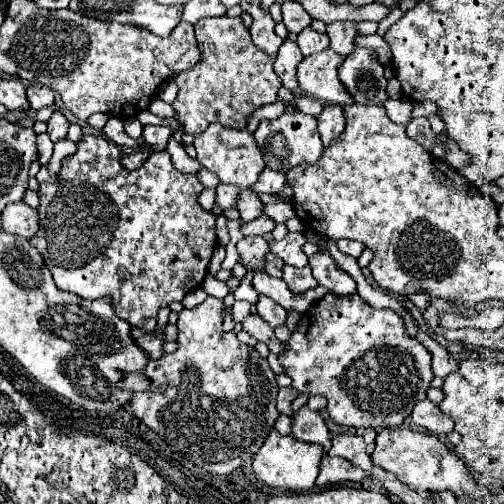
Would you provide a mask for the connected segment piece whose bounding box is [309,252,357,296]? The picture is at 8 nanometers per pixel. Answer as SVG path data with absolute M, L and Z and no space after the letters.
M317 252L315 256L309 258L309 266L313 268L313 278L335 296L357 294L357 282L337 266L331 254Z

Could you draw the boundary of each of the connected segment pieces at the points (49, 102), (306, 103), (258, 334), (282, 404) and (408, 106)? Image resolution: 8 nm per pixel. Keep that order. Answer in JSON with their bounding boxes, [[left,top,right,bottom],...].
[[27,86,55,110],[295,96,323,116],[241,314,283,354],[277,388,297,414],[383,98,413,126]]

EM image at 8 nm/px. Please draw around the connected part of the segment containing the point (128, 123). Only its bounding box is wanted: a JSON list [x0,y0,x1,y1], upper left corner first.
[125,118,143,140]

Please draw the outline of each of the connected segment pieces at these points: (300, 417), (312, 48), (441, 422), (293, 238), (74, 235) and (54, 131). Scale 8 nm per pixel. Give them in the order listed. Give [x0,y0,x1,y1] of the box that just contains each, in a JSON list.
[[291,406,331,452],[297,28,329,56],[411,400,453,436],[271,232,307,266],[31,134,215,332],[47,110,69,142]]

